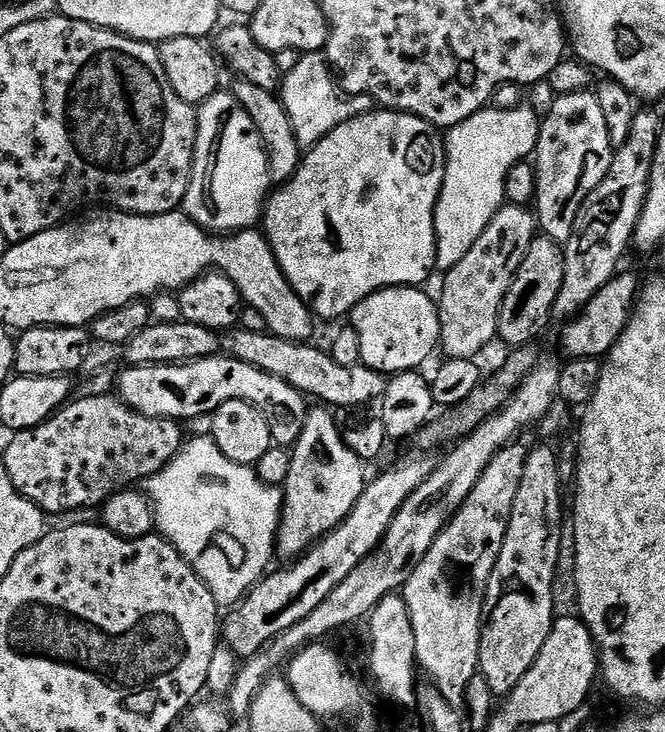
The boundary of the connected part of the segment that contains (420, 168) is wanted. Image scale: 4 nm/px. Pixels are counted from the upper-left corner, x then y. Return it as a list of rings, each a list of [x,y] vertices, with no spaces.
[[[387,110],[364,112],[361,116],[350,118],[346,122],[342,122],[342,126],[330,130],[330,134],[326,134],[326,138],[322,138],[314,147],[303,153],[296,175],[290,177],[287,184],[277,187],[269,195],[264,205],[262,231],[278,258],[278,266],[286,274],[286,278],[298,294],[298,298],[302,298],[302,302],[306,302],[313,317],[319,318],[321,321],[323,321],[322,319],[336,320],[339,316],[347,317],[354,310],[354,306],[358,306],[358,302],[362,302],[370,294],[380,291],[381,288],[427,285],[428,275],[436,268],[434,214],[442,190],[445,170],[444,136],[430,122],[405,112],[389,112]]]

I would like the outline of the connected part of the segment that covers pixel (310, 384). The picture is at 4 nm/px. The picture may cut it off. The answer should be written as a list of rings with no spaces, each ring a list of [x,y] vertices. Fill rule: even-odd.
[[[241,326],[231,329],[222,340],[222,348],[227,355],[242,362],[250,362],[250,366],[258,366],[258,370],[266,370],[266,374],[282,378],[282,382],[290,382],[294,390],[304,393],[305,397],[321,405],[331,406],[336,410],[356,408],[359,404],[368,404],[371,400],[379,401],[383,397],[386,380],[381,373],[370,370],[361,363],[354,366],[338,366],[332,355],[325,349],[323,352],[322,349],[315,348],[314,345],[312,342],[273,336],[269,331],[255,333]]]

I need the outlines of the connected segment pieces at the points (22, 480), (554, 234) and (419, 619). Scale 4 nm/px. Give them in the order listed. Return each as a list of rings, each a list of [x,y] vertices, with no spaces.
[[[112,394],[73,399],[37,428],[15,433],[8,449],[2,452],[2,458],[6,462],[6,474],[10,474],[10,482],[14,482],[16,489],[30,498],[30,502],[44,509],[45,513],[69,512],[79,508],[91,510],[95,504],[96,507],[103,505],[115,492],[131,489],[135,480],[146,481],[165,468],[186,443],[186,435],[180,428],[183,427],[175,420],[159,420],[136,412]]]
[[[572,92],[570,95],[559,95],[556,100],[547,116],[545,114],[541,119],[536,143],[534,206],[541,233],[563,246],[568,242],[568,234],[573,232],[573,224],[590,191],[602,182],[610,170],[615,149],[595,93]]]
[[[513,442],[507,444],[486,466],[482,478],[478,478],[478,486],[470,490],[466,502],[452,519],[434,538],[434,546],[418,562],[418,570],[410,574],[404,583],[402,595],[410,610],[410,622],[414,622],[414,650],[416,662],[421,673],[436,687],[438,694],[446,698],[454,707],[465,707],[465,696],[470,680],[480,671],[480,623],[484,620],[482,602],[486,594],[486,586],[490,582],[490,574],[494,570],[494,562],[498,562],[498,554],[502,550],[502,538],[506,538],[506,526],[510,526],[510,510],[514,510],[514,497],[518,495],[518,485],[522,482],[522,469],[526,467],[529,445]]]

